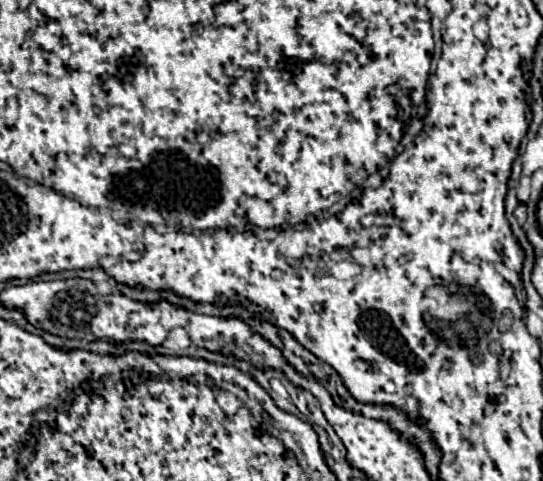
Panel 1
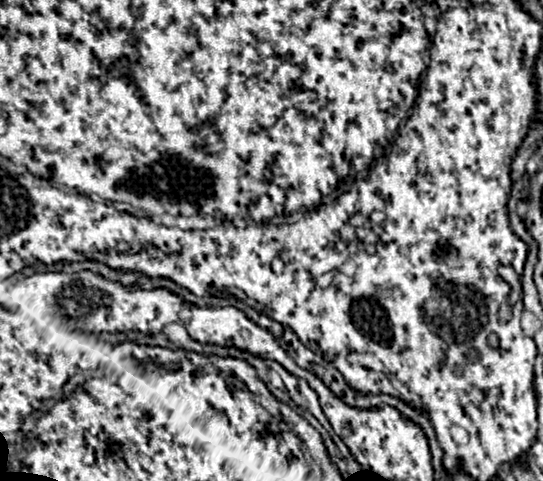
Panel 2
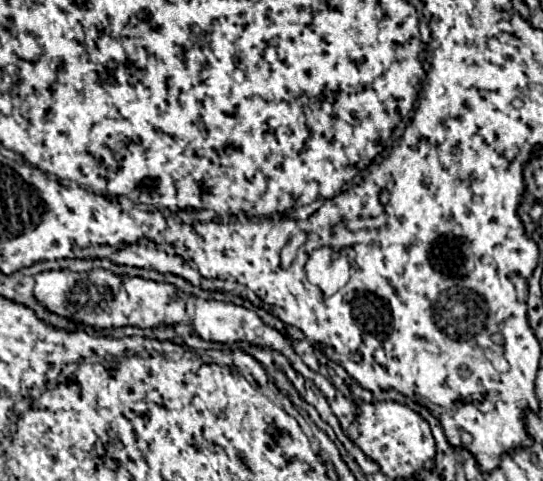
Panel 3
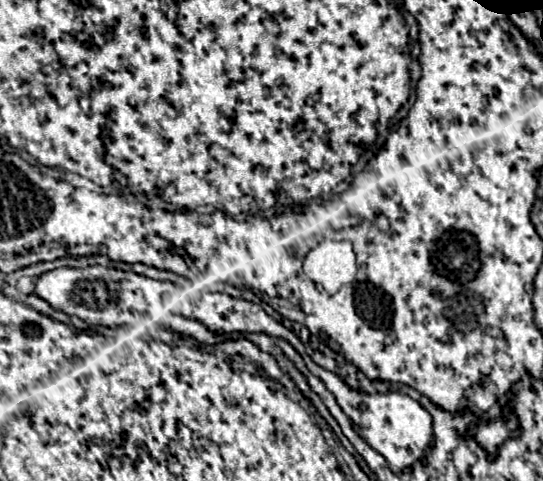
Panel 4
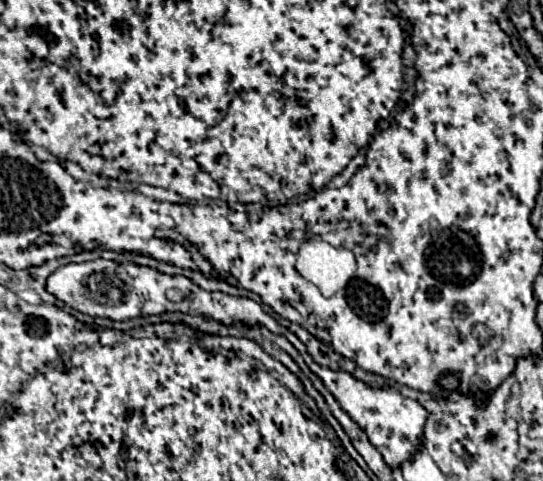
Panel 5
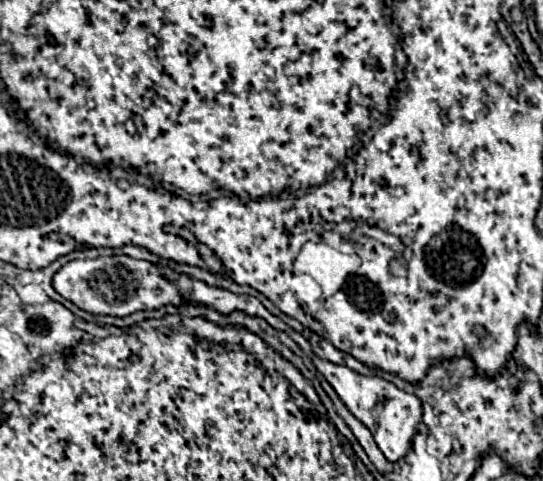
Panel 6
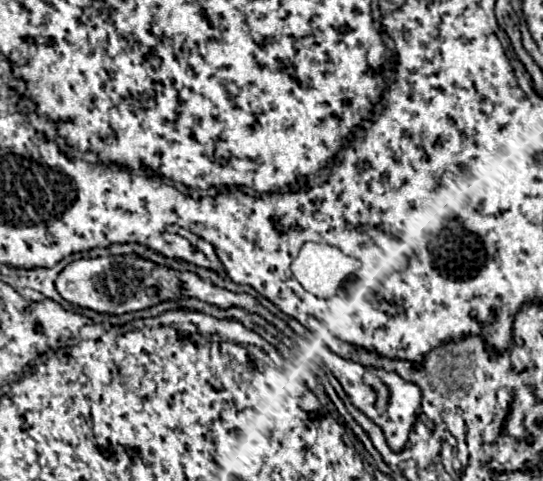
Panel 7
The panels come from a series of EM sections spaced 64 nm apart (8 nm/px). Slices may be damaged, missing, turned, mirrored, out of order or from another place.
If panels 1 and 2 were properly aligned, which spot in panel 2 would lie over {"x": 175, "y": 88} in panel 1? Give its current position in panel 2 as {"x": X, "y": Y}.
{"x": 171, "y": 86}

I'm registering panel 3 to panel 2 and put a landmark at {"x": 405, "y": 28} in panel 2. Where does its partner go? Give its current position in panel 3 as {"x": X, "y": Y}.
{"x": 409, "y": 30}

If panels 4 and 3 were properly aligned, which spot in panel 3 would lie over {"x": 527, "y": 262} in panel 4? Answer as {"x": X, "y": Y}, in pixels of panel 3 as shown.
{"x": 523, "y": 264}

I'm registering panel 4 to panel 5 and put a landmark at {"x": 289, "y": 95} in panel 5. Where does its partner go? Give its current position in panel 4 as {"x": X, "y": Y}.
{"x": 285, "y": 97}

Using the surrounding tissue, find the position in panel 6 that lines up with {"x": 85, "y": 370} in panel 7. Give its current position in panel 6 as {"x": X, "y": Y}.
{"x": 88, "y": 367}

